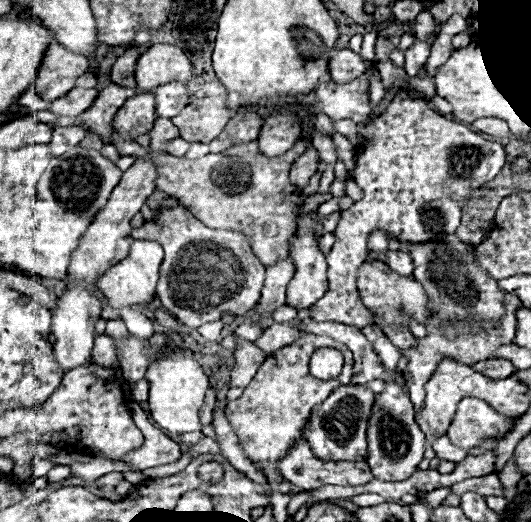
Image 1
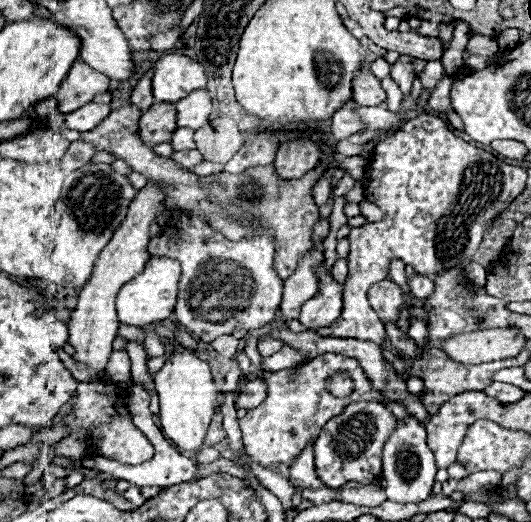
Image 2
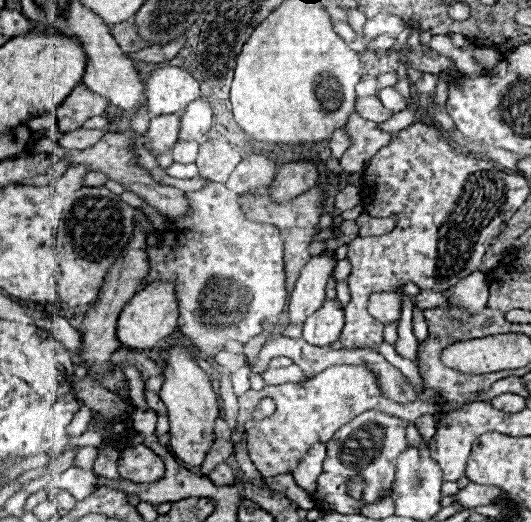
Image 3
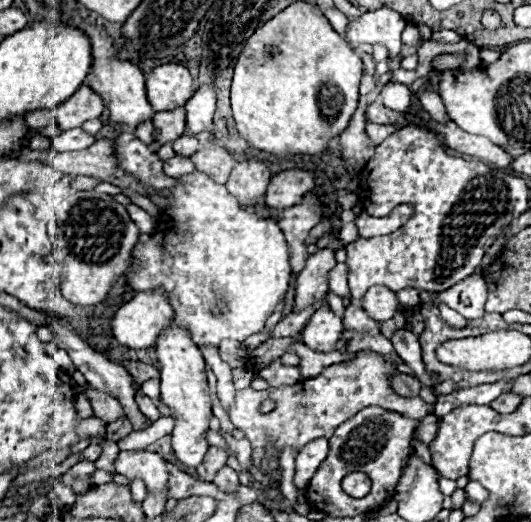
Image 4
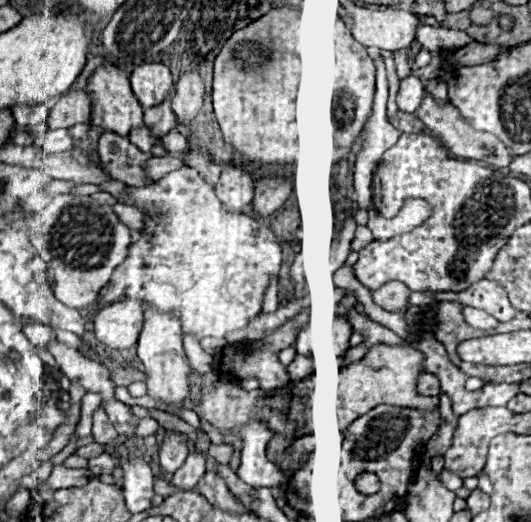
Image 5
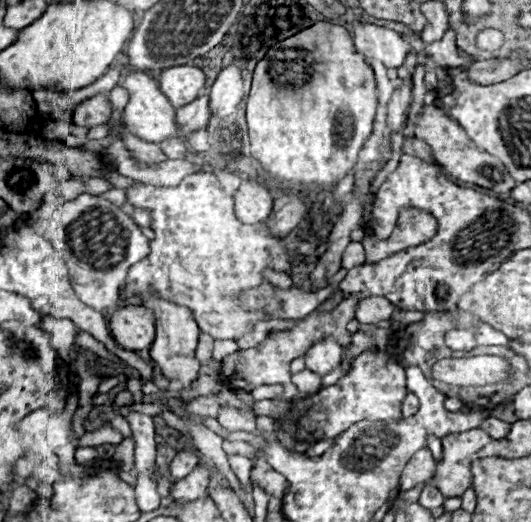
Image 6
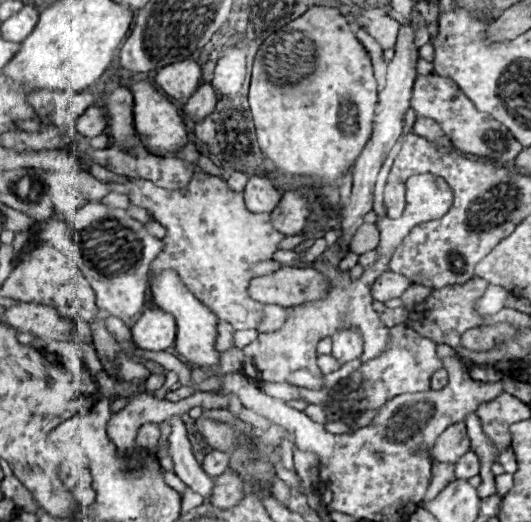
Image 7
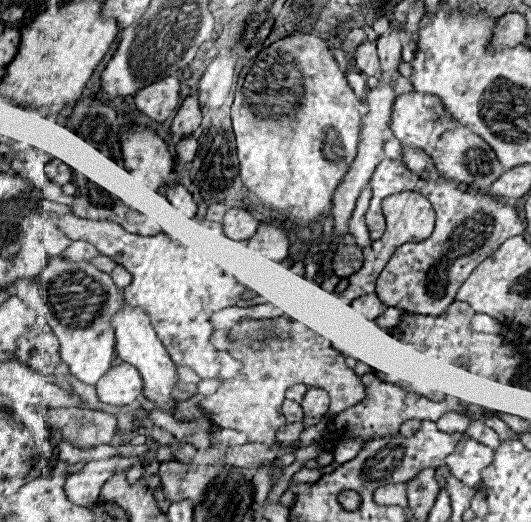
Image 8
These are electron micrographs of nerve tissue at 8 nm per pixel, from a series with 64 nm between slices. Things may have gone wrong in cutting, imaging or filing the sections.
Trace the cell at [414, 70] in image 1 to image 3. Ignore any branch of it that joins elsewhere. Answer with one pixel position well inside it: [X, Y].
[426, 85]

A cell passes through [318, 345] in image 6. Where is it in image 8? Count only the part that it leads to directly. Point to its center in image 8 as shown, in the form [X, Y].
[316, 404]

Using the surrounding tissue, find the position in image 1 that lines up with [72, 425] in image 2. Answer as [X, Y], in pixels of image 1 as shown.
[60, 413]

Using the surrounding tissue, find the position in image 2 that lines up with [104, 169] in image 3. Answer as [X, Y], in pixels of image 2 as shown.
[103, 150]

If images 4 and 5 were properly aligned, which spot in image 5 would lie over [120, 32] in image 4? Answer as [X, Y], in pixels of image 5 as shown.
[108, 32]

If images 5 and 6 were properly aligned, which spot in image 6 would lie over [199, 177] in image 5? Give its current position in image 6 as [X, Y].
[219, 182]

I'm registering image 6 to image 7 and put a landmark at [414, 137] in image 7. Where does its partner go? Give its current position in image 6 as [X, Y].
[408, 163]

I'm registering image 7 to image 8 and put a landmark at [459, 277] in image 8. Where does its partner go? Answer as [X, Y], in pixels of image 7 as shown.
[477, 254]

